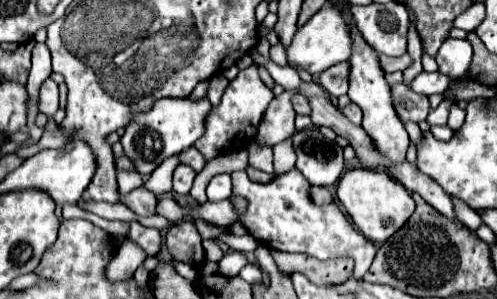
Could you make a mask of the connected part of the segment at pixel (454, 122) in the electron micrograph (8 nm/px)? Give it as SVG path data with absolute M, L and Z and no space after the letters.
M454 103L450 107L450 115L448 115L448 127L454 131L454 129L460 129L464 125L464 111Z

